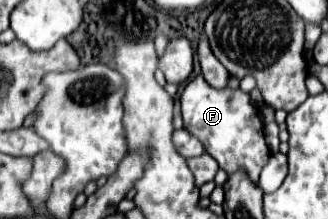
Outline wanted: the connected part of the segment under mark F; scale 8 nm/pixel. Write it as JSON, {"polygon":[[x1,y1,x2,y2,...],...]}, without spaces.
{"polygon":[[199,75,181,93,181,111,185,129,203,141,205,151,219,163,221,169,233,173,235,169,245,169,253,181,259,179,259,171,269,159,269,149,263,135,263,123,259,119,257,107,249,101,249,95,241,89,211,89,207,81]]}

